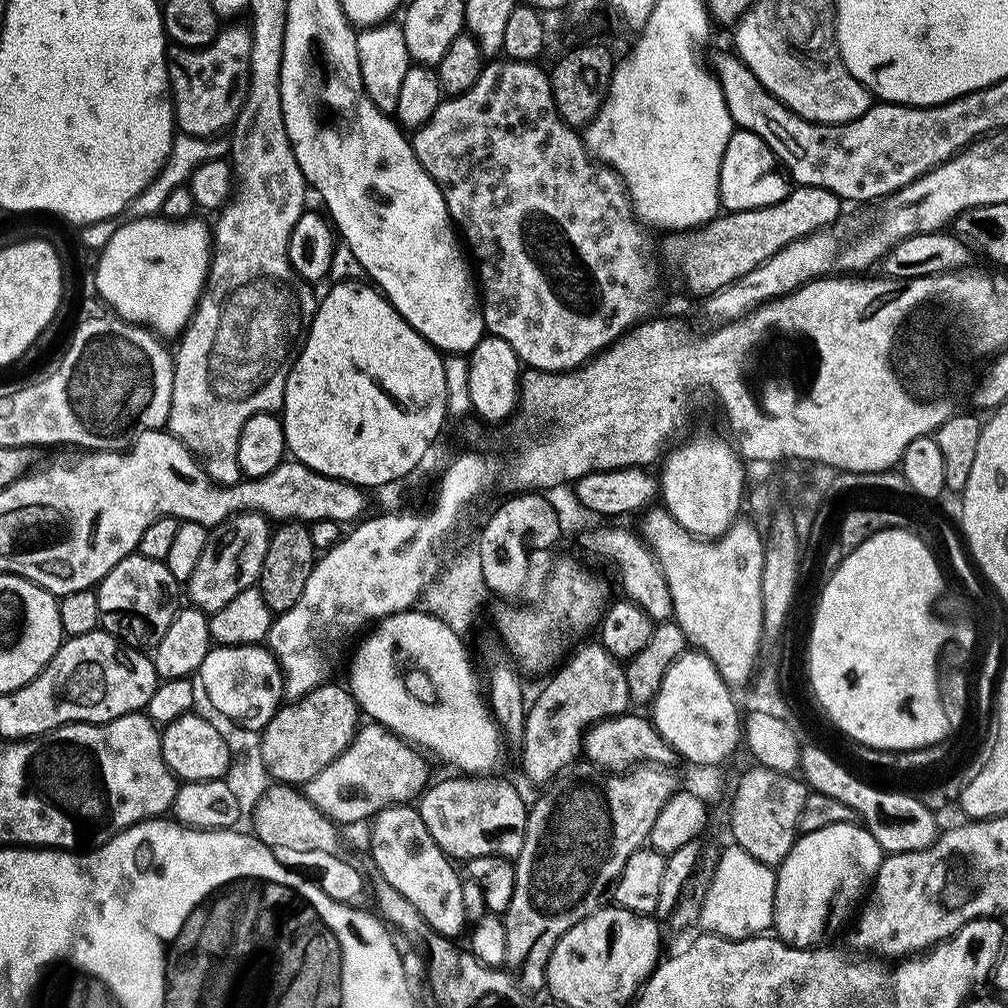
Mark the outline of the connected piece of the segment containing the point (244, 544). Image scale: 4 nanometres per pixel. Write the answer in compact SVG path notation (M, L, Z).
M241 512L231 520L217 524L211 529L210 542L198 559L198 566L187 580L187 603L205 614L211 614L222 610L222 606L226 606L226 602L232 601L237 594L242 594L242 590L253 587L259 581L262 562L266 562L272 533L268 517L261 512Z

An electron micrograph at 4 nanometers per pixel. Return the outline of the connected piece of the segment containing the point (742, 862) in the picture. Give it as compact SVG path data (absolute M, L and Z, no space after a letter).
M729 844L716 864L705 896L702 896L697 920L700 930L727 940L744 940L769 931L772 928L775 888L775 871L771 865L760 863L750 858L741 847Z

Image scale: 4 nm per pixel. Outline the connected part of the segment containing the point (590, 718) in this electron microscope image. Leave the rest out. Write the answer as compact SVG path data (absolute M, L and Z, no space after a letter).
M600 643L578 645L569 654L568 661L566 660L567 656L563 663L551 673L553 676L549 678L548 685L537 694L536 701L533 704L531 701L524 727L524 743L522 745L524 772L536 780L544 780L543 782L551 781L559 776L562 769L568 767L581 755L584 734L593 724L597 724L599 720L608 720L612 716L625 715L630 708L624 664L610 655Z

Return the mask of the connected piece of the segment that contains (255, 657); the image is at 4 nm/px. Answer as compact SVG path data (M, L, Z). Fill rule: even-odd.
M243 644L233 648L209 647L199 673L218 710L251 731L263 730L282 704L284 678L280 675L280 667L271 651L260 644Z

